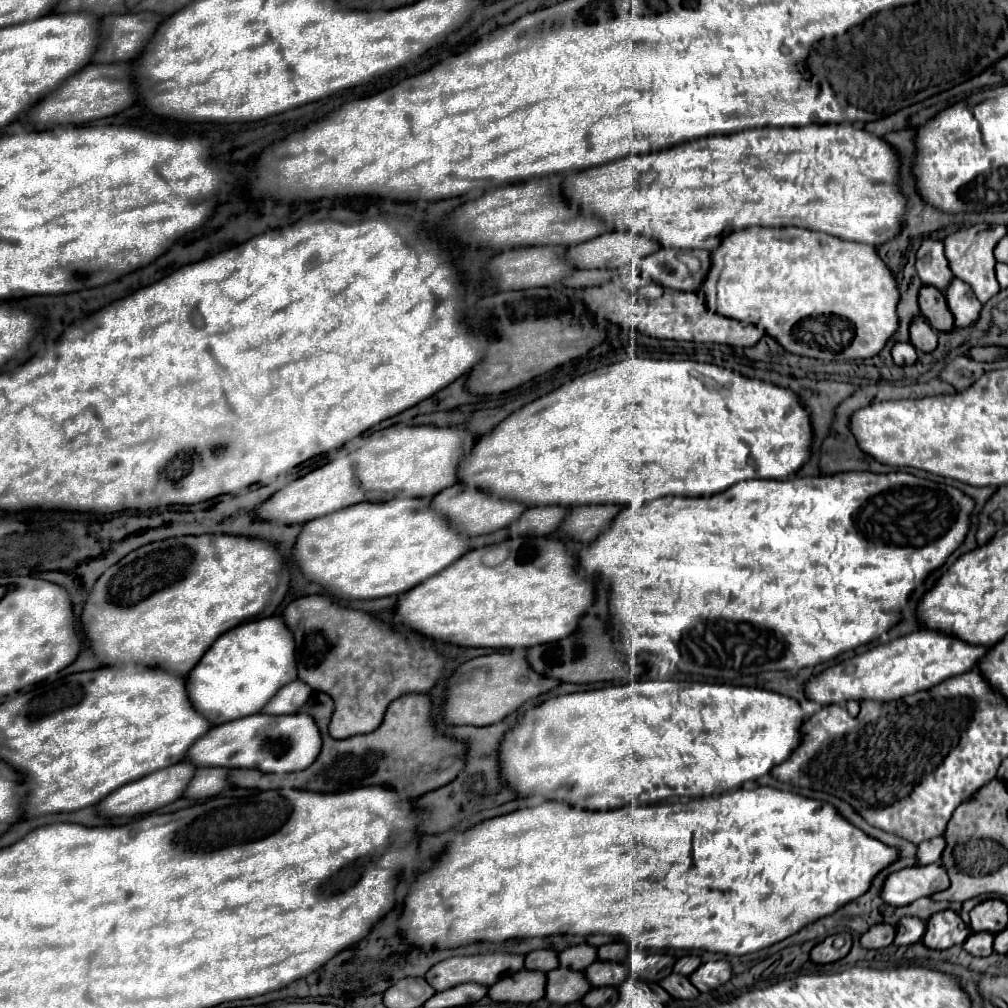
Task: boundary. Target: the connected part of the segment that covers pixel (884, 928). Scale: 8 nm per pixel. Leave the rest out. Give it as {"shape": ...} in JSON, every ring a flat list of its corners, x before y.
{"shape":[[876,924,866,934,862,934,860,942,868,950,880,950,880,948,886,948,886,946,892,944,894,934,896,934,894,926,890,926,890,924]]}

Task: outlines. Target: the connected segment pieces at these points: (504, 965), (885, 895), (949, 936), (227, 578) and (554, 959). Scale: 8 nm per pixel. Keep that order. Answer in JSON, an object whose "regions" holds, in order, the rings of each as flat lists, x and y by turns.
{"regions":[[[494,952,494,954,480,954,480,956,454,956,426,972,426,982,434,986,436,992,454,988,458,984,474,982,482,986,492,986,494,982,502,980,504,976,516,974,524,968,524,956]],[[940,864,912,866,892,872,884,880,880,896,890,906,906,906,922,896,946,890,946,886,950,886,950,878]],[[944,910,934,914,928,920,926,932,922,936,922,944,932,950,946,950,956,944,964,944,964,940,970,934,972,934,972,928,964,924,956,912]],[[226,534,168,538,146,544,110,566,90,590,80,622,90,650,104,666,156,664,154,668,186,676,226,630,254,618,272,616,288,592,288,584,290,572,278,550,266,540]],[[534,950,526,956,526,970,550,972,556,966,558,966,558,956,552,950]]]}

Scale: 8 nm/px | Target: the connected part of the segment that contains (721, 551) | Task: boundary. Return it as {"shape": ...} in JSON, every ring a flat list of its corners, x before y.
{"shape":[[840,472,834,476,812,478,794,476,786,480,746,480,706,498,658,498,654,502,646,502,646,506,638,510,626,506,618,516,614,516,590,548,586,548,580,564,588,574,600,578,608,586,610,614,614,624,618,624,624,634,628,656,648,652,672,662,680,672,732,682,764,670,800,670,816,666,886,634,898,622,900,608,908,602,908,594,914,592,914,588,922,584,932,570,940,568,962,544,968,532,968,516,972,508,972,498,962,494,958,488,930,486,930,480,908,472]]}

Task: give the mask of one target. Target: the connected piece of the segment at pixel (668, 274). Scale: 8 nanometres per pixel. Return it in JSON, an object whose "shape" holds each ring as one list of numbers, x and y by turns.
{"shape":[[662,248,650,254,650,258,638,260,638,268,662,288,694,292,710,268,710,252]]}

